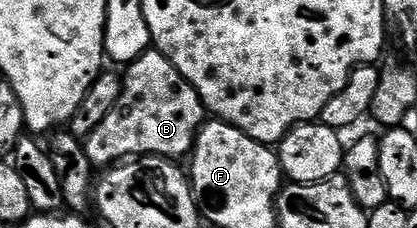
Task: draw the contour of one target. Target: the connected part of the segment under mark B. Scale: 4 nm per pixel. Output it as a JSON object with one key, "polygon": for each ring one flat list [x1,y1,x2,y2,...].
{"polygon":[[149,49,126,68,123,92,109,117,93,129,85,141,87,156,99,169,107,169,132,157,182,160,195,150,195,138,205,122,205,108,197,89,157,50]]}

